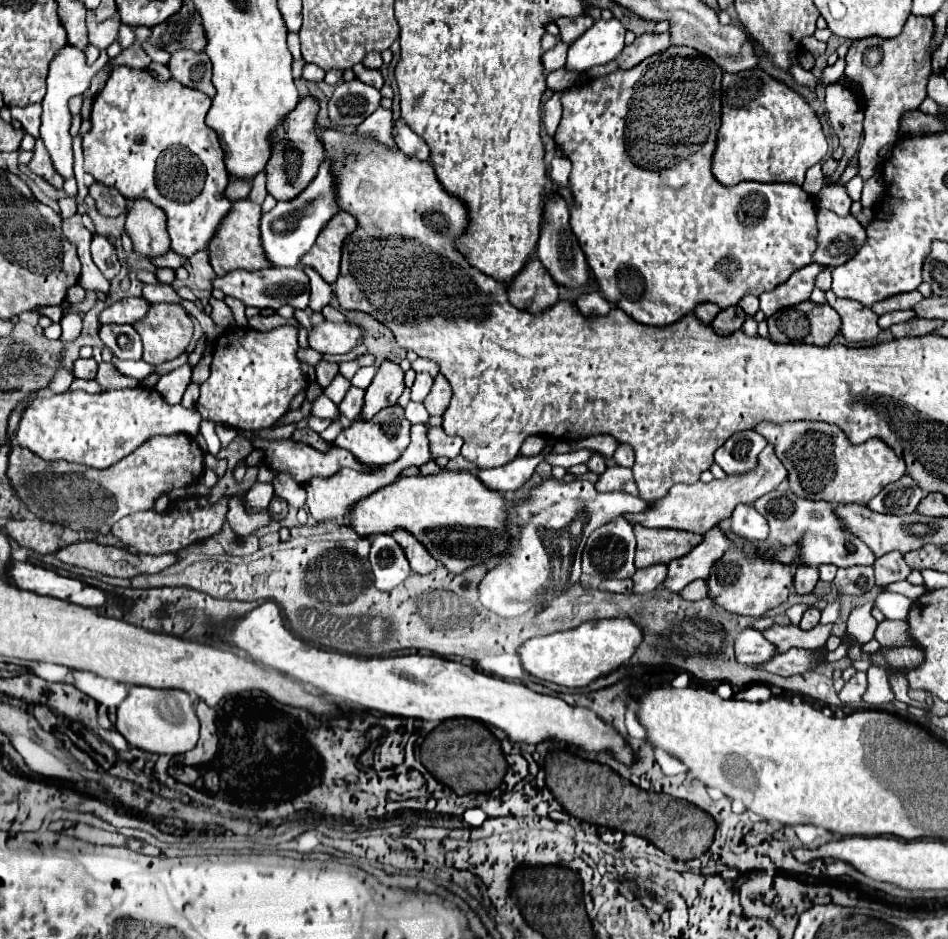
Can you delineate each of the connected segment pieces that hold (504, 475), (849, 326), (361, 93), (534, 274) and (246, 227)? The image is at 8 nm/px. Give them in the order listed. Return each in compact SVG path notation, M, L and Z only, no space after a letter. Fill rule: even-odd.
M547 440L545 449L541 454L536 455L536 457L518 455L508 465L478 471L478 477L490 489L496 489L496 491L518 491L532 477L536 465L552 451L554 443L553 440Z
M826 291L826 303L830 303L842 317L840 333L846 337L846 341L872 341L880 335L882 329L878 327L878 315L872 309L862 309L858 301L834 297L830 291Z
M360 79L338 83L328 101L330 119L340 127L356 127L380 107L380 99L380 91Z
M532 257L510 283L510 303L522 311L540 313L558 301L558 283L552 281L546 267Z
M250 199L234 201L232 211L226 215L226 219L220 223L216 235L212 237L208 245L210 263L218 277L224 277L228 271L234 269L246 269L246 271L260 271L274 267L270 261L266 261L266 253L262 253L262 237L260 237L260 205L252 203Z

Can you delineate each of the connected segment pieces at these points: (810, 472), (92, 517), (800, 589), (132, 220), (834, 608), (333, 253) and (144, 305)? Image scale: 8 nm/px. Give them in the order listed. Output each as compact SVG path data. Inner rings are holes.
M762 421L754 429L776 447L778 459L788 469L790 489L798 497L830 503L868 503L888 483L894 483L906 473L904 461L882 439L868 439L866 443L852 445L840 427L828 423L788 421L774 425Z
M184 433L156 435L134 453L118 461L114 467L102 471L82 463L44 461L32 451L12 445L6 477L12 491L16 489L20 501L34 517L46 519L50 523L56 521L58 525L70 527L74 531L94 531L100 527L110 527L130 513L152 509L160 493L196 483L204 469L202 459L204 451L196 439L186 437Z
M798 565L796 573L794 573L794 587L796 593L804 595L810 593L818 583L818 569L810 567L810 565Z
M136 199L132 203L132 209L126 217L126 233L132 239L134 251L148 261L170 251L166 215L146 199Z
M834 599L834 601L828 601L828 605L822 609L822 619L820 623L834 623L840 615L840 601Z
M336 213L336 217L326 223L326 229L322 229L318 241L312 245L310 253L302 257L300 263L316 269L326 283L334 283L340 271L342 245L356 227L356 219L350 213Z
M126 297L100 313L100 323L134 323L140 321L150 309L150 303L144 297Z

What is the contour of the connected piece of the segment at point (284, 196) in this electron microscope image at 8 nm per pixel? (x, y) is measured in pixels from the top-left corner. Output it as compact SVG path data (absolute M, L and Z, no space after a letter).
M312 95L300 97L298 105L286 115L286 119L278 124L277 130L272 134L274 143L272 143L272 155L266 165L266 189L278 201L294 199L314 179L320 163L326 157L324 145L318 135L318 123L316 123L318 111L320 103L316 97Z

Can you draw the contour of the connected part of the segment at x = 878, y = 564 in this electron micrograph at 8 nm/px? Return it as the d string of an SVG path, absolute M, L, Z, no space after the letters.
M886 553L880 559L876 559L872 567L876 571L876 585L880 585L880 587L886 587L894 581L904 581L908 577L908 573L912 571L906 565L902 553Z

